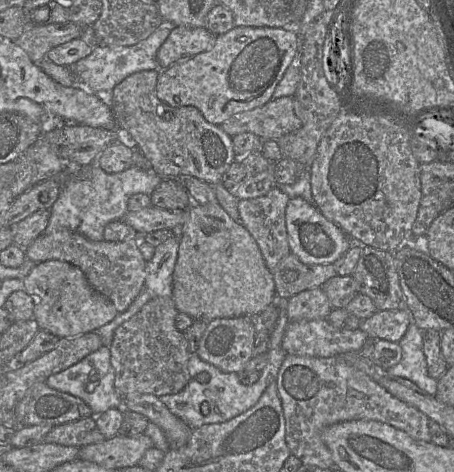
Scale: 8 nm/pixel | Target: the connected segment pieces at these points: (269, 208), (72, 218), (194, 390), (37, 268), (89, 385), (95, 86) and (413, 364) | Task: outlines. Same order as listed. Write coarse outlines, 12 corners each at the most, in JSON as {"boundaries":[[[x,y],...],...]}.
{"boundaries":[[[276,185],[238,201],[240,223],[272,272],[291,252],[289,197]],[[133,165],[69,167],[43,233],[94,242],[163,180]],[[277,298],[268,362],[252,385],[197,352],[189,382],[159,399],[192,429],[253,407],[277,379],[289,323]],[[37,263],[23,278],[39,329],[94,332],[118,314],[76,266]],[[104,345],[50,375],[50,388],[82,399],[94,416],[123,408]],[[175,26],[131,46],[97,45],[69,66],[86,88],[108,96],[128,76],[158,70],[156,54]],[[414,321],[398,342],[402,359],[387,369],[435,396],[423,334]]]}

